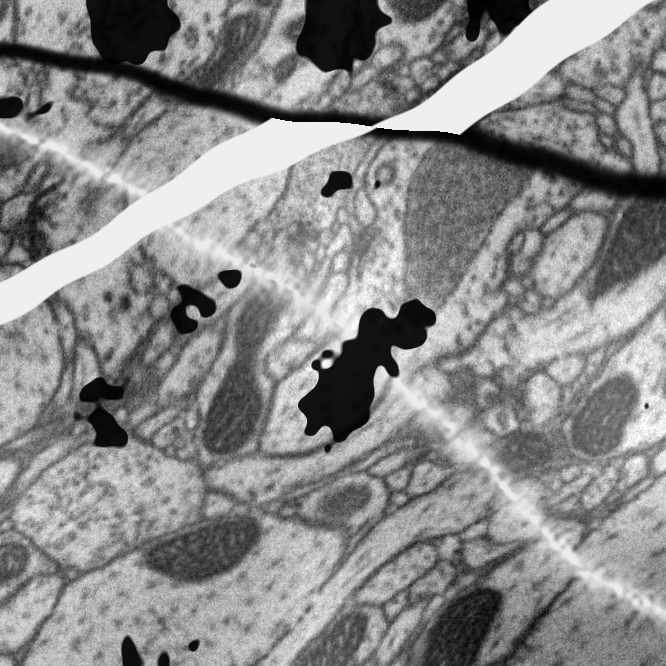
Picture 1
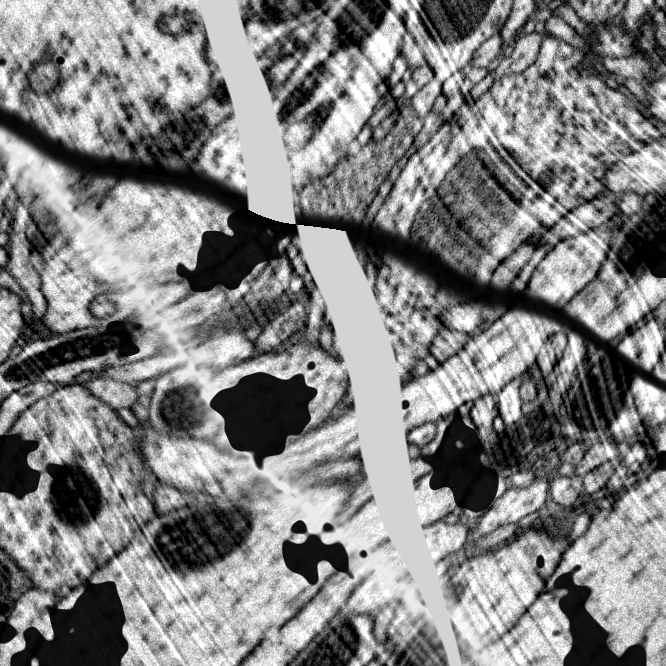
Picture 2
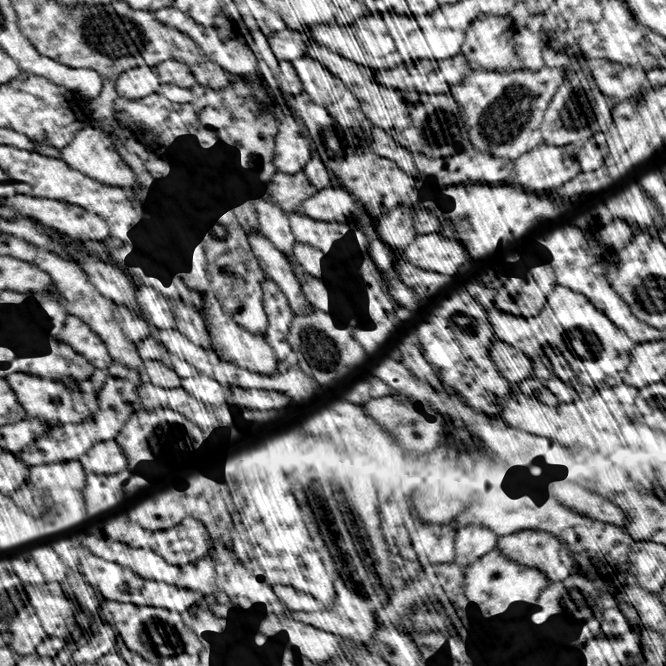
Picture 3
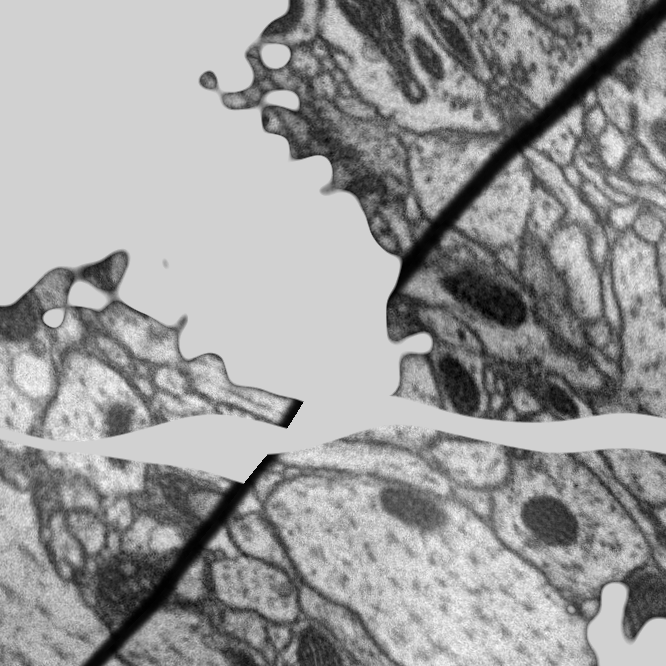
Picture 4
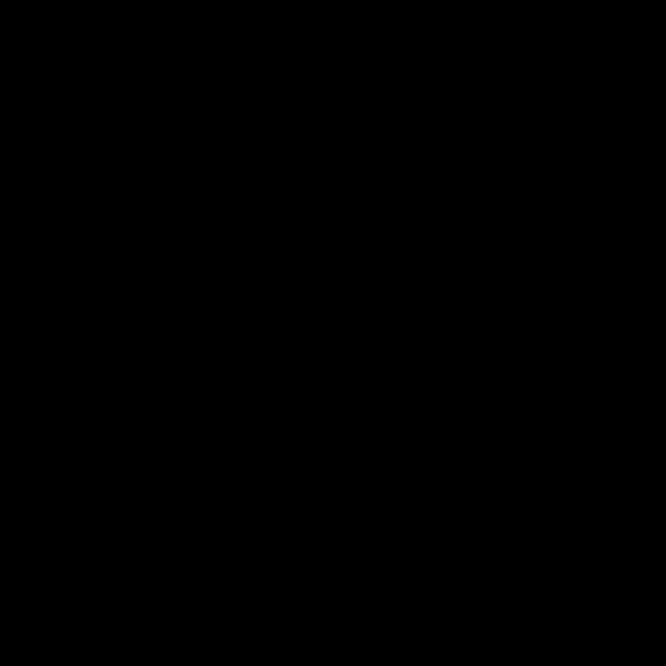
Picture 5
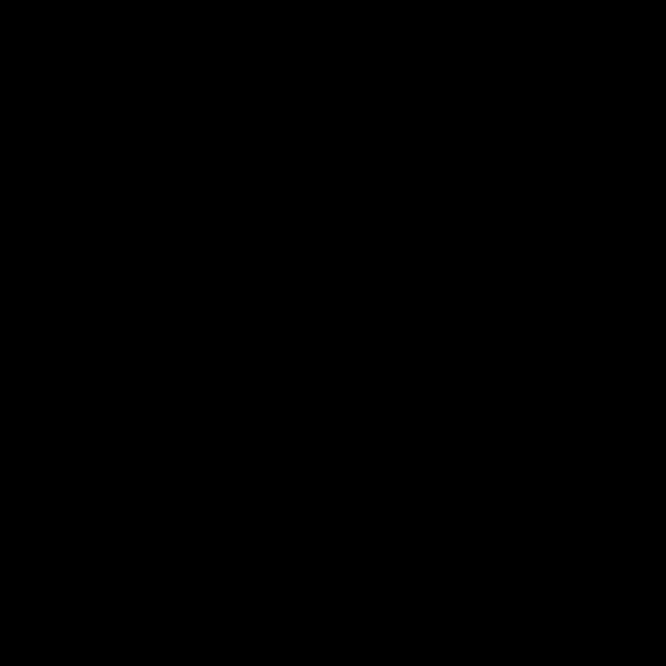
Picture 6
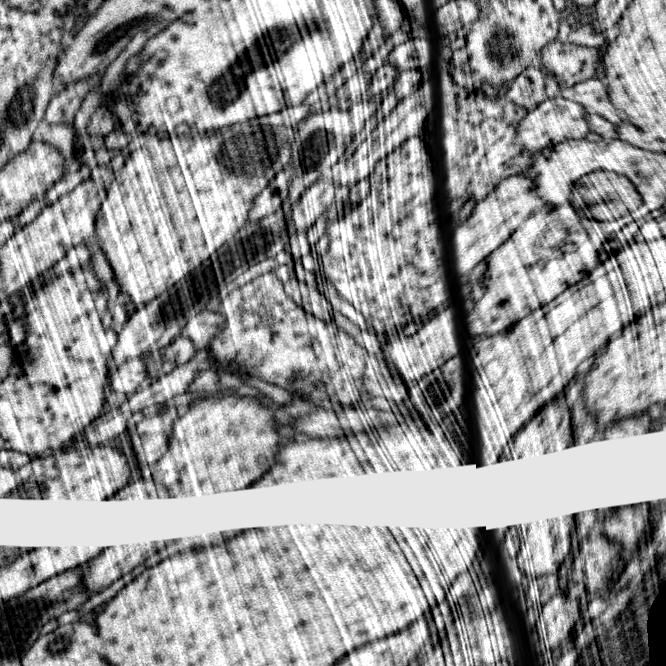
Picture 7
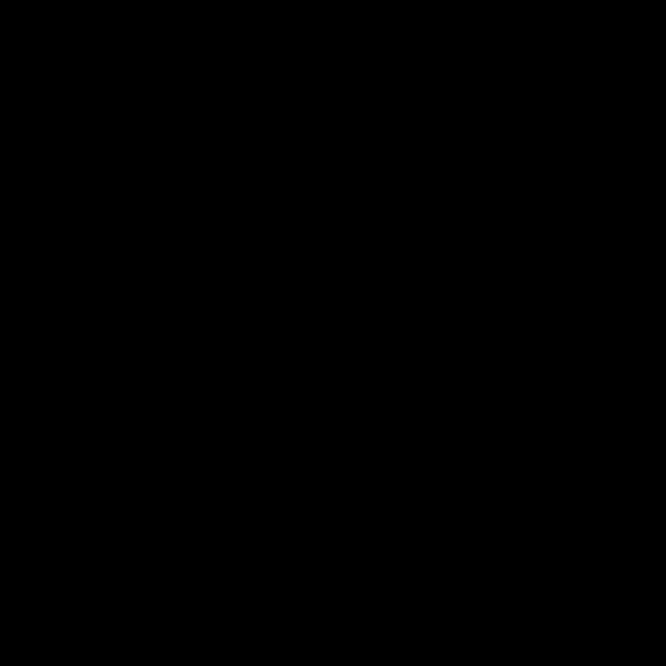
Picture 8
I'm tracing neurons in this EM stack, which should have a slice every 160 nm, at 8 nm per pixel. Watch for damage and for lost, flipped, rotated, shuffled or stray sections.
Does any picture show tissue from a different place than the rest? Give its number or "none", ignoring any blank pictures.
3

